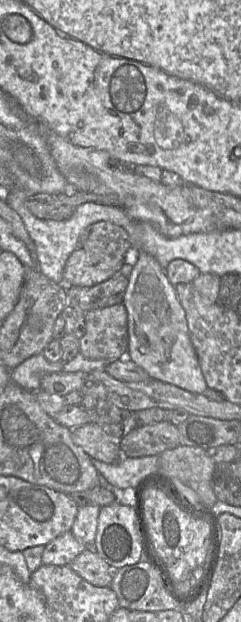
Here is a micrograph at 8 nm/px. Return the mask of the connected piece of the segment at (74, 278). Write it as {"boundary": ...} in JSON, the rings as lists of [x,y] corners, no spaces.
{"boundary":[[[77,248],[65,263],[63,270],[63,285],[65,287],[91,287],[97,285],[119,273],[125,261],[126,255],[123,262],[123,259],[107,253],[96,253],[83,248]]]}

